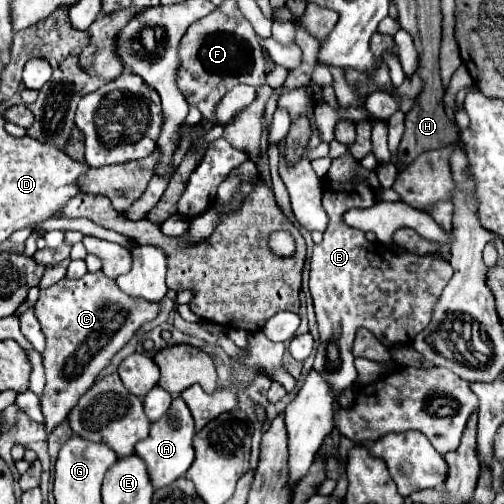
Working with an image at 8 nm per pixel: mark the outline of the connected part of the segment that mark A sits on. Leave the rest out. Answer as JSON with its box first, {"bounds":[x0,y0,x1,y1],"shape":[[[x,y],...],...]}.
{"bounds":[135,398,195,488],"shape":[[[175,398],[171,408],[159,418],[159,422],[151,424],[151,434],[145,440],[137,442],[135,454],[145,460],[149,478],[155,488],[163,488],[163,486],[175,482],[177,478],[185,476],[185,472],[189,470],[189,466],[193,464],[193,458],[195,458],[193,444],[191,444],[193,434],[195,434],[193,416],[191,416],[187,404],[183,402],[183,398]]]}

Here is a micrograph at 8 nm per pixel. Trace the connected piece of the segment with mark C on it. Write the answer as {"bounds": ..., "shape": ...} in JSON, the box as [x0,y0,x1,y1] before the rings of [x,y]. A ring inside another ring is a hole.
{"bounds":[33,270,159,432],"shape":[[[97,270],[87,272],[79,280],[63,278],[41,290],[33,312],[47,342],[43,352],[47,384],[41,396],[41,408],[45,414],[45,428],[51,432],[67,418],[73,404],[93,386],[99,372],[109,366],[111,358],[133,338],[133,334],[145,322],[157,318],[159,304],[127,296],[113,278]]]}

